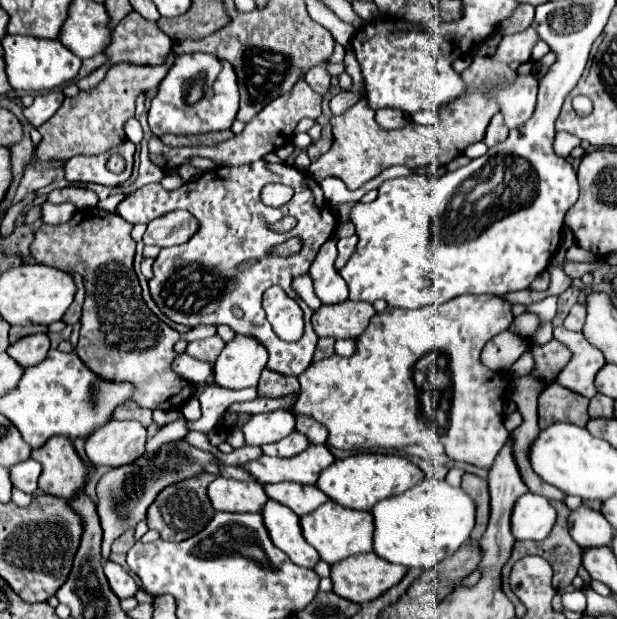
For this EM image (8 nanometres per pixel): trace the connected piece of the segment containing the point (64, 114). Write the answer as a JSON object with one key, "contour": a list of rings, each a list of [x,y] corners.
{"contour":[[[174,54],[156,66],[140,66],[140,64],[110,66],[106,78],[94,90],[80,92],[74,98],[66,98],[60,110],[38,128],[42,134],[42,142],[36,146],[38,160],[52,160],[52,158],[70,160],[72,156],[78,154],[92,156],[122,144],[122,140],[126,140],[124,124],[134,116],[136,96],[140,92],[156,90],[166,72],[172,68],[172,64],[174,64]]]}

